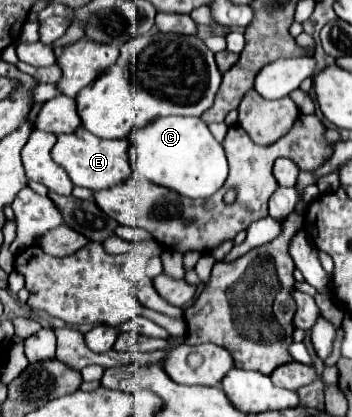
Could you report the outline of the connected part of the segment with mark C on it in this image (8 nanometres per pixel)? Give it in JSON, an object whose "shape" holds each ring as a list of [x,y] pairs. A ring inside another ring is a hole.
{"shape":[[[158,117],[152,125],[134,129],[130,141],[136,151],[136,173],[186,197],[206,199],[214,195],[228,177],[224,149],[200,117]]]}

